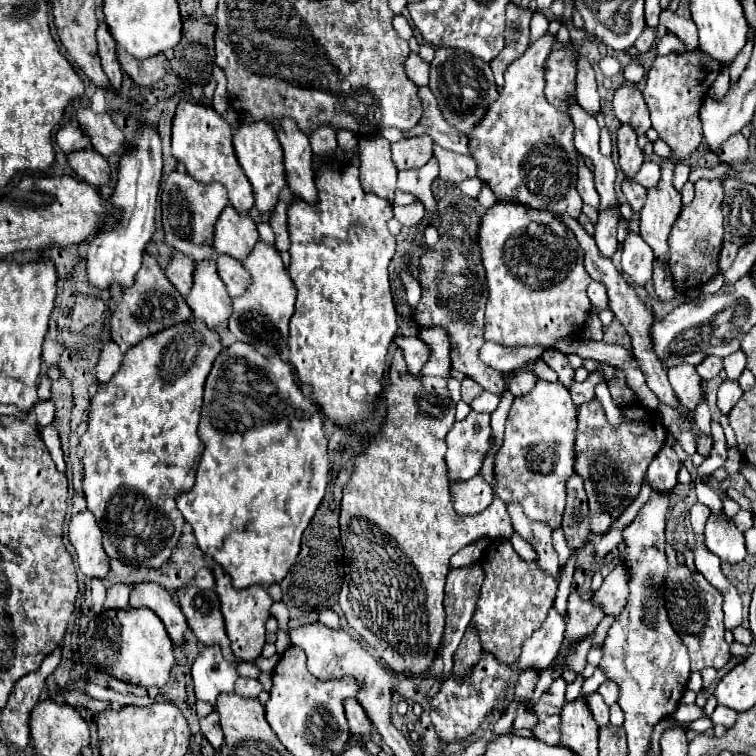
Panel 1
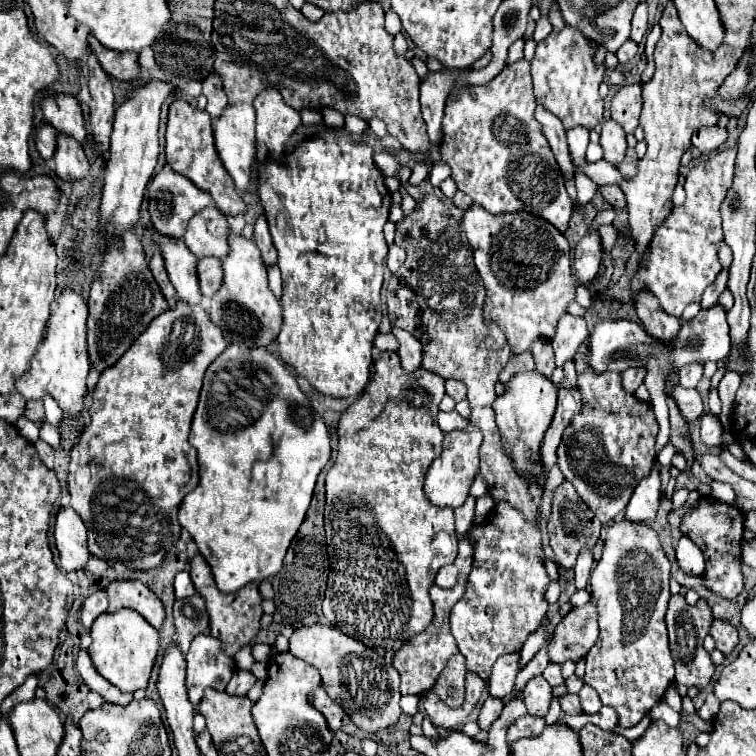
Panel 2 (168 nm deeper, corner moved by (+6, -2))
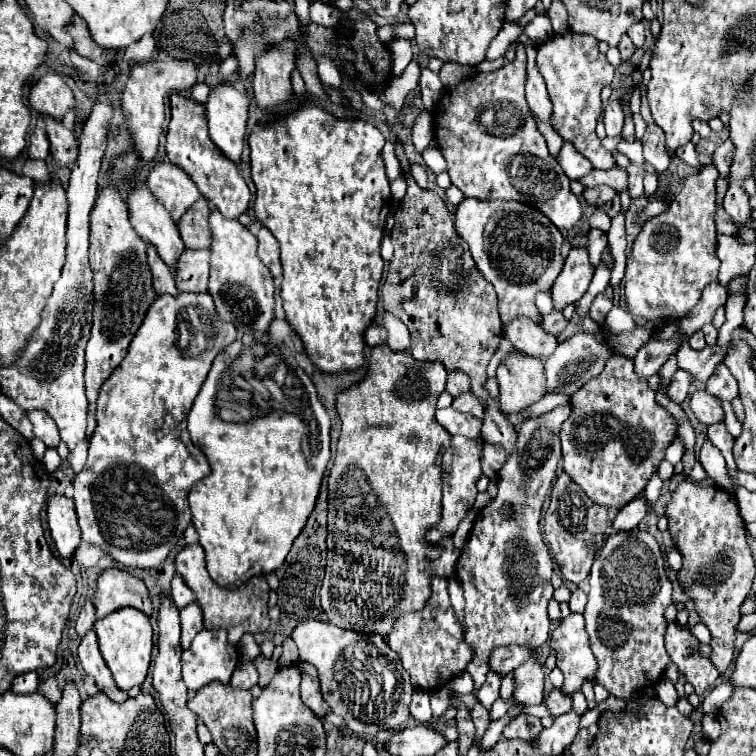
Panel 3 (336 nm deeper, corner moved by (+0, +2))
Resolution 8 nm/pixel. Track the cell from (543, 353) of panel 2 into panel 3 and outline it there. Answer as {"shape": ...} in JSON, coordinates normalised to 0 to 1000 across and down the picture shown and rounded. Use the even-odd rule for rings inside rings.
{"shape":[[[683,421],[683,426],[667,431],[667,447],[672,447],[680,460],[693,463],[693,468],[712,474],[725,474],[738,458],[735,447],[730,442],[722,442],[701,421]]]}

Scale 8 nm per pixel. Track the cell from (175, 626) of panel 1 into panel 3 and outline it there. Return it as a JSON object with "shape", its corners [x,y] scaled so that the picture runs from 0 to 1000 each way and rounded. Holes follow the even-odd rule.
{"shape":[[[140,751],[127,767],[127,817],[138,817],[140,812],[175,802],[188,807],[190,812],[201,812],[201,796],[190,770],[164,754]]]}

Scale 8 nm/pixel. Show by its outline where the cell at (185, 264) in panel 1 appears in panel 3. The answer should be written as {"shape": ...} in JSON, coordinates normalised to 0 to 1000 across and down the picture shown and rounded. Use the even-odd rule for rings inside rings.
{"shape":[[[196,323],[193,333],[196,333],[196,352],[201,357],[201,376],[204,376],[206,389],[233,392],[235,384],[233,384],[233,376],[230,376],[228,357],[214,347],[214,341],[209,339],[209,333],[206,333],[206,328],[201,323]]]}

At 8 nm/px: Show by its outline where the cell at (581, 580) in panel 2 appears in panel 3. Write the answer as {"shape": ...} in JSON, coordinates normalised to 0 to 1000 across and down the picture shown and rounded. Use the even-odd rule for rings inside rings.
{"shape":[[[767,778],[759,780],[751,799],[754,799],[754,807],[757,810],[767,810],[770,812],[772,810],[772,802],[775,802],[775,786],[772,786],[772,780],[767,780]]]}

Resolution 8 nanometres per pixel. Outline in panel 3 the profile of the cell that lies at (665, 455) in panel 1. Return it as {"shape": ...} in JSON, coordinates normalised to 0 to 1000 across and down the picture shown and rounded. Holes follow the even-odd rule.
{"shape":[[[839,659],[836,664],[831,664],[831,669],[820,672],[815,685],[810,688],[810,698],[817,701],[817,704],[833,704],[839,701],[857,680],[857,667],[852,664],[852,659]]]}

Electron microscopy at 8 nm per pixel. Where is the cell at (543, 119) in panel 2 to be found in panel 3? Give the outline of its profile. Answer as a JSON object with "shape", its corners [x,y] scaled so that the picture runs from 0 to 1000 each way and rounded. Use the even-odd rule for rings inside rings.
{"shape":[[[696,56],[696,87],[698,87],[698,108],[696,108],[696,135],[701,146],[720,161],[728,161],[730,138],[720,114],[720,103],[714,103],[709,90],[709,61]]]}

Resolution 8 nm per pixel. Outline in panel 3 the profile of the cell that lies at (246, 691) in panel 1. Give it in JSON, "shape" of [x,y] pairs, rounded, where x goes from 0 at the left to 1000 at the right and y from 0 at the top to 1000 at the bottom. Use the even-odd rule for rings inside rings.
{"shape":[[[317,876],[317,881],[312,881],[312,886],[304,897],[304,907],[331,913],[339,905],[341,905],[341,889],[339,889],[336,878],[333,876]]]}

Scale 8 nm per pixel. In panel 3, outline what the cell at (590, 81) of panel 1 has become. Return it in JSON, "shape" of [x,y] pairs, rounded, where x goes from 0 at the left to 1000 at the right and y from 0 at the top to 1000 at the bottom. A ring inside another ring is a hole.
{"shape":[[[746,190],[735,206],[738,217],[743,220],[746,230],[754,235],[754,238],[762,238],[762,235],[770,235],[775,233],[778,228],[783,228],[783,217],[762,201],[762,196],[757,196],[757,190]]]}

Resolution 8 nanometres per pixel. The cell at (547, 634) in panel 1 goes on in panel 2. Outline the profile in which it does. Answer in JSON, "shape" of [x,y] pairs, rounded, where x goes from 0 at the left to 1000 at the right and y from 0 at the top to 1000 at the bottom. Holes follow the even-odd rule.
{"shape":[[[688,860],[659,870],[659,876],[651,884],[651,894],[646,899],[648,918],[651,921],[672,921],[680,910],[685,889],[688,889]]]}

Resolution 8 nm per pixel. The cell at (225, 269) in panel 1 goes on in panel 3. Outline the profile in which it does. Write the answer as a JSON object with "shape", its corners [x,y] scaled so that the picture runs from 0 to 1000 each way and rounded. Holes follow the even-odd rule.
{"shape":[[[243,331],[233,344],[230,368],[238,386],[272,386],[278,365],[278,333],[275,331]]]}

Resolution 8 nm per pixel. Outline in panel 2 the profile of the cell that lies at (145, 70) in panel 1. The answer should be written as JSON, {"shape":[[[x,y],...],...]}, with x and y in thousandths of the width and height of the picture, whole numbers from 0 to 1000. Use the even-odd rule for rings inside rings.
{"shape":[[[122,45],[116,48],[119,66],[127,69],[135,90],[156,106],[177,106],[185,101],[185,85],[183,85],[183,71],[177,69],[153,69],[138,63]]]}

